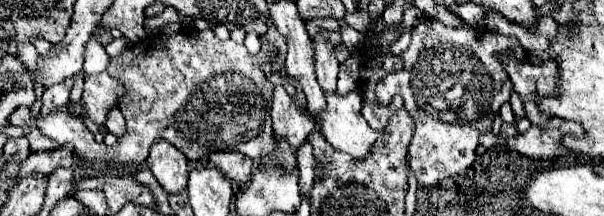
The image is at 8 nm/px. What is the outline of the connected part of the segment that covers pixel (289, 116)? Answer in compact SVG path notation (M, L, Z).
M286 74L286 82L296 86L296 96L290 96L282 86L274 88L272 96L272 124L274 124L274 138L284 138L292 148L300 148L308 134L316 128L316 122L304 114L306 98L302 94L302 86Z

